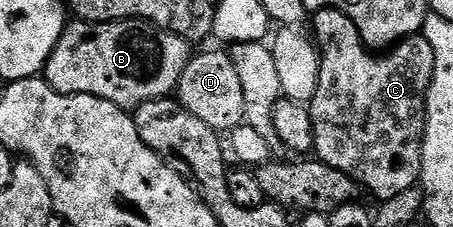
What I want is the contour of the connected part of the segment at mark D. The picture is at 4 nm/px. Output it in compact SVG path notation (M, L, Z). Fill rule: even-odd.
M227 50L195 54L180 76L178 100L188 111L218 131L231 131L241 124L245 99L231 54Z

